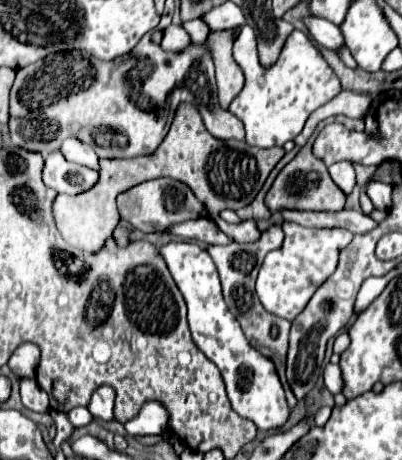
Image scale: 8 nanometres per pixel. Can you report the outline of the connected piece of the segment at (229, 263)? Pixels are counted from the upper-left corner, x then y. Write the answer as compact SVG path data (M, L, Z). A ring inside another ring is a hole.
M271 225L267 231L263 231L263 235L253 241L253 243L231 243L231 245L209 245L207 251L211 255L211 259L215 261L217 265L217 271L219 271L219 277L221 285L223 285L223 297L225 297L225 303L229 307L229 311L237 317L237 321L241 323L241 329L245 333L245 337L249 339L249 343L259 349L265 357L269 357L271 361L275 361L275 367L277 367L277 373L279 373L279 379L283 383L283 389L287 393L287 401L289 401L289 407L295 407L297 399L295 395L291 393L291 387L287 385L287 379L285 379L285 357L287 357L287 337L289 337L289 327L291 323L287 319L281 319L281 317L275 317L271 313L267 313L263 309L263 305L259 303L259 299L255 297L255 279L257 279L257 271L265 259L265 255L273 249L279 249L279 245L283 243L283 231L279 225Z

